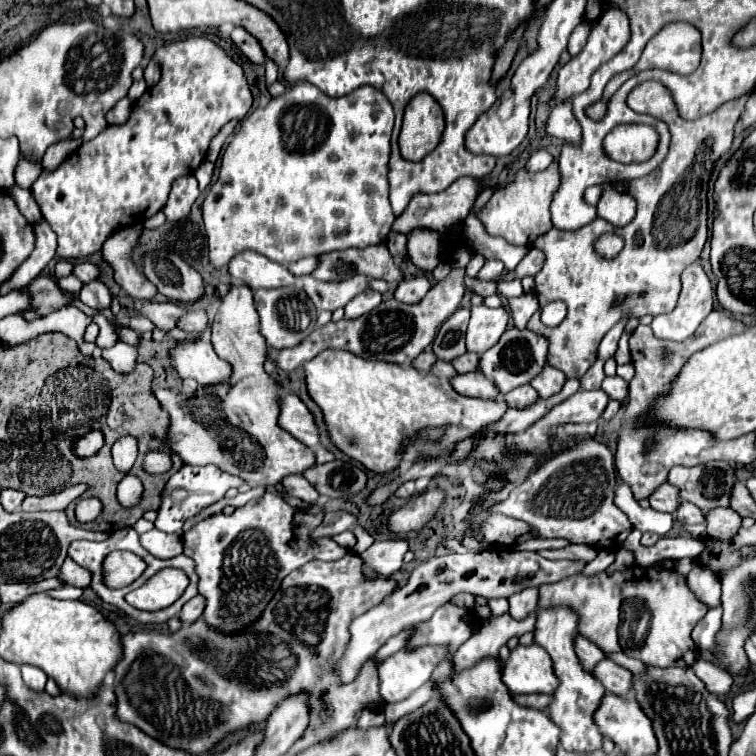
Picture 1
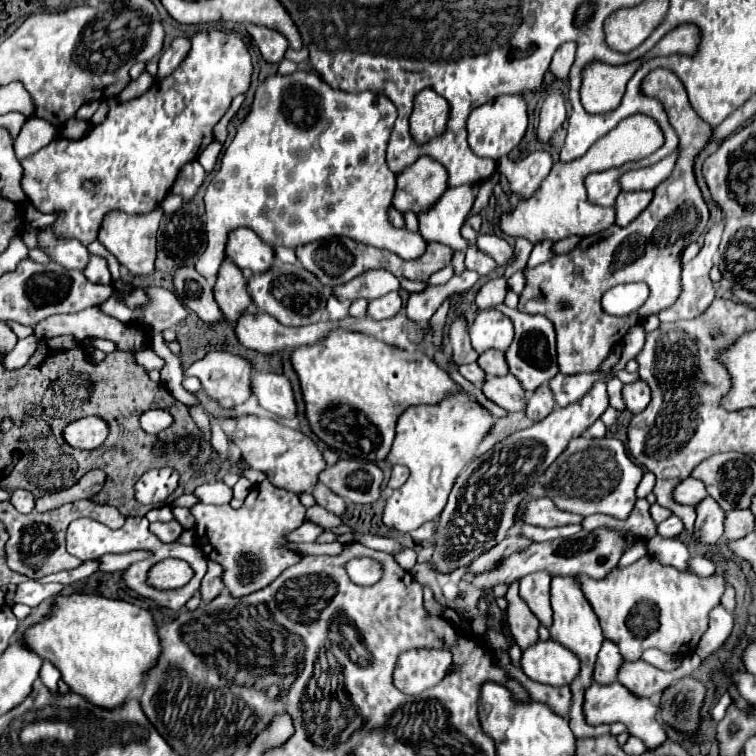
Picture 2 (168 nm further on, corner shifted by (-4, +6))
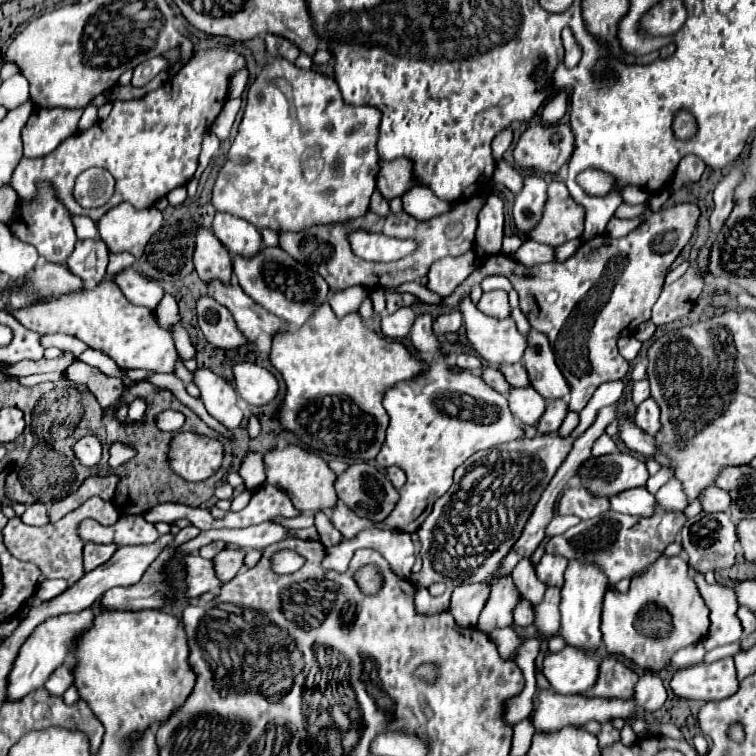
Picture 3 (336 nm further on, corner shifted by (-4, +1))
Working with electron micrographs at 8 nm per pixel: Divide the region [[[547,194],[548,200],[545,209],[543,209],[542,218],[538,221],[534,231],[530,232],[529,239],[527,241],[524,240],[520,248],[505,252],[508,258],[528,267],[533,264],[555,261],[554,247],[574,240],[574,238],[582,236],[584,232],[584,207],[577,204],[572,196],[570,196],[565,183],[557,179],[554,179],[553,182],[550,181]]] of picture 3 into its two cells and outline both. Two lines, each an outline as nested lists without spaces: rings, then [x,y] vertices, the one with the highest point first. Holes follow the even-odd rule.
[[[560,180],[550,181],[548,200],[538,225],[529,239],[557,247],[582,236],[584,232],[584,207],[570,196],[568,187]]]
[[[536,240],[523,241],[520,248],[506,251],[505,255],[522,265],[528,267],[533,264],[555,261],[554,247],[549,244],[541,244]]]

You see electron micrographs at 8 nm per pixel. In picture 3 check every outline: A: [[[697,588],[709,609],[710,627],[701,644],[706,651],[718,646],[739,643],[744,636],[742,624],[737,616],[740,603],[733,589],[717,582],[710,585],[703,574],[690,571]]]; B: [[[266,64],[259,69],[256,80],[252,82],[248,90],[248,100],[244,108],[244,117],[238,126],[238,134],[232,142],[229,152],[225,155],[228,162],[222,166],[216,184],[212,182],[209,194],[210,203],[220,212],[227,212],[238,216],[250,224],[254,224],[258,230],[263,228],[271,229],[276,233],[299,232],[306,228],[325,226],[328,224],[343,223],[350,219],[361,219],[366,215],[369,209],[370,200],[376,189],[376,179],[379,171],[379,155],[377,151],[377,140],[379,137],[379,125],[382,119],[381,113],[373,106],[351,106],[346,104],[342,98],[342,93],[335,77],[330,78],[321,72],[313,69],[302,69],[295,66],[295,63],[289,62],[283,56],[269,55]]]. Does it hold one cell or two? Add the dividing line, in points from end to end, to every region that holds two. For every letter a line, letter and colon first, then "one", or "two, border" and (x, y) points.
A: one
B: one

